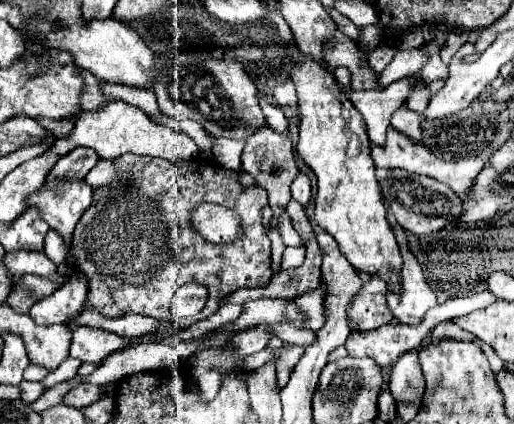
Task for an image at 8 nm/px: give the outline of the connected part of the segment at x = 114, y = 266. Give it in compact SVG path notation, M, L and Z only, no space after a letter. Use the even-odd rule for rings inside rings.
M124 154L122 158L114 160L114 166L118 170L118 182L112 182L108 186L94 190L94 200L86 210L86 214L82 214L72 234L74 268L80 274L84 274L88 282L86 308L94 308L106 318L118 318L122 314L134 312L134 314L152 316L158 320L180 322L174 318L170 308L174 292L182 284L196 282L208 288L208 302L200 314L196 314L194 318L186 318L180 324L180 326L190 326L194 322L200 322L212 316L218 310L222 296L244 286L266 286L270 282L272 278L270 238L266 238L262 218L260 218L262 208L268 204L268 196L266 196L266 190L262 190L262 186L244 190L242 186L238 186L238 180L236 180L240 172L226 170L222 166L216 166L210 160L200 160L200 158L174 164L162 158ZM202 202L214 202L214 204L232 208L242 220L242 238L238 238L238 242L226 242L226 246L214 246L214 242L206 242L206 238L198 238L198 234L194 234L190 226L182 226L182 216L188 216Z

